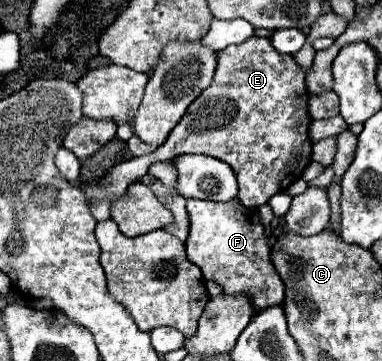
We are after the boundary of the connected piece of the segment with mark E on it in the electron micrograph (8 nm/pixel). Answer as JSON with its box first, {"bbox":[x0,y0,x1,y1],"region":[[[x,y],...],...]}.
{"bbox":[87,37,311,221],"region":[[[251,37],[241,45],[229,45],[219,51],[211,87],[191,103],[167,141],[151,155],[133,157],[131,163],[117,163],[109,175],[105,175],[105,185],[95,183],[87,189],[91,215],[97,221],[111,219],[111,203],[121,199],[127,189],[143,177],[143,171],[147,171],[151,163],[167,161],[183,153],[201,153],[229,163],[237,173],[239,201],[245,207],[265,205],[275,193],[295,183],[311,163],[311,117],[307,99],[305,73],[291,55],[275,51],[269,39]]]}

